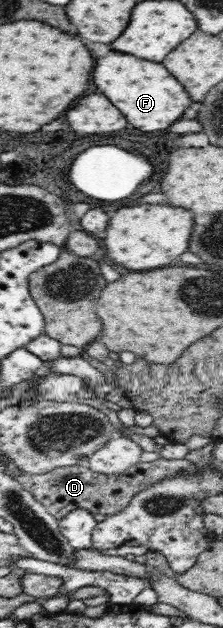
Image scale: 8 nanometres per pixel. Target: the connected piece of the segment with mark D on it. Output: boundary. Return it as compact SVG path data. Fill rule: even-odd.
M159 457L153 462L139 462L127 468L121 474L97 474L90 471L86 464L72 465L53 469L50 473L24 474L19 477L19 483L35 496L35 500L45 507L45 510L58 521L76 508L87 509L93 516L104 514L113 516L125 511L133 497L139 492L147 491L159 481L167 481L183 474L184 477L201 477L203 471L187 458L167 459Z

